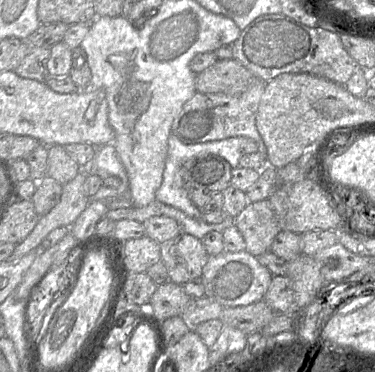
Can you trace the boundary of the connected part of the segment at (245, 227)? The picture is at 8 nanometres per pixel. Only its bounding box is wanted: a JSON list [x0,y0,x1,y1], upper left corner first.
[234,200,282,257]

